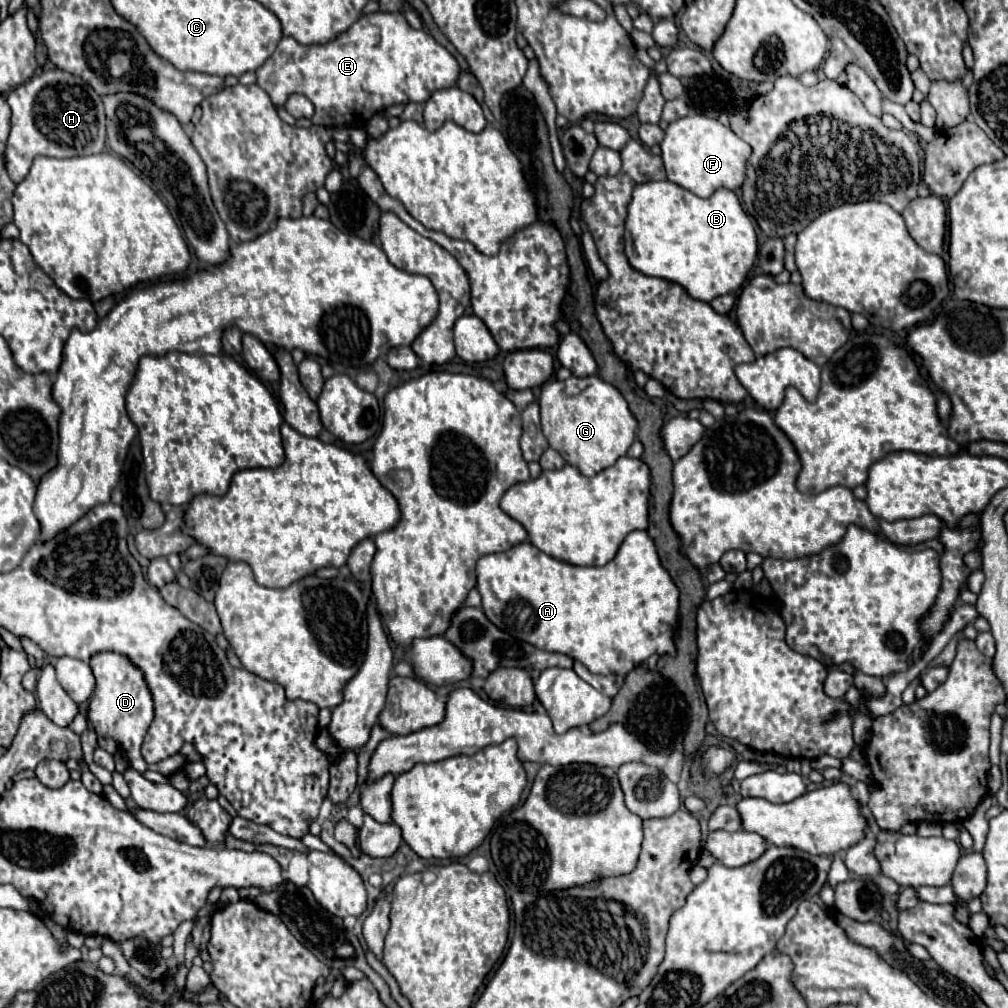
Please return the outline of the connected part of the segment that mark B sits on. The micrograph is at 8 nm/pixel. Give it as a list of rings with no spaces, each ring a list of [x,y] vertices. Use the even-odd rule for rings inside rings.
[[[669,180],[639,184],[627,206],[625,226],[633,240],[629,264],[645,276],[665,278],[683,286],[691,298],[701,302],[711,302],[717,296],[739,290],[757,258],[757,234],[751,218],[745,214],[735,192],[727,188],[715,190],[709,198],[699,198]]]

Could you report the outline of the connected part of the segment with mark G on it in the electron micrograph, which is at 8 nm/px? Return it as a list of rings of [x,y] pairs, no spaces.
[[[599,376],[547,380],[541,388],[543,400],[539,394],[539,406],[543,436],[551,448],[561,452],[567,464],[575,466],[583,476],[595,476],[627,454],[635,440],[637,420],[629,412],[627,402],[617,388],[603,382]]]

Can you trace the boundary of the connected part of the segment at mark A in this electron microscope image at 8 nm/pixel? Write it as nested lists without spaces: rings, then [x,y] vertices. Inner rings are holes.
[[[631,532],[623,544],[619,546],[619,552],[617,556],[597,568],[597,566],[589,566],[589,568],[583,568],[583,566],[573,566],[573,564],[567,564],[567,562],[561,562],[561,560],[555,560],[551,556],[547,556],[545,552],[537,550],[533,544],[529,542],[521,542],[517,546],[513,546],[511,550],[507,552],[497,552],[497,554],[487,554],[487,556],[481,556],[477,560],[477,590],[481,594],[481,600],[483,600],[483,612],[485,616],[497,626],[501,628],[503,632],[509,632],[511,634],[511,626],[513,626],[513,636],[519,638],[519,640],[525,640],[529,644],[533,644],[535,648],[541,648],[541,650],[547,650],[547,652],[559,652],[559,654],[565,654],[573,660],[579,660],[581,664],[587,666],[589,672],[593,674],[629,674],[637,664],[645,662],[651,654],[675,654],[675,644],[673,644],[673,634],[675,634],[675,626],[677,626],[677,608],[679,608],[679,590],[677,586],[673,584],[671,576],[667,574],[667,570],[661,566],[659,562],[659,556],[655,552],[655,544],[653,540],[649,538],[647,532]]]

